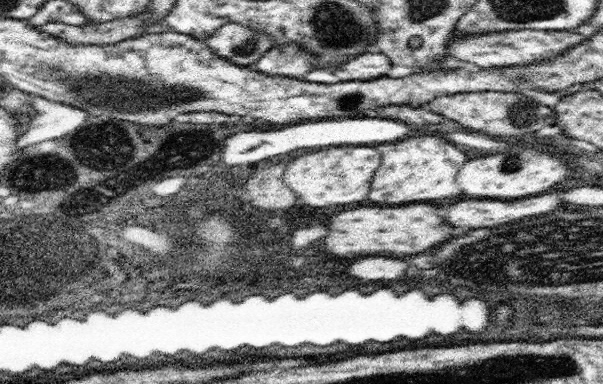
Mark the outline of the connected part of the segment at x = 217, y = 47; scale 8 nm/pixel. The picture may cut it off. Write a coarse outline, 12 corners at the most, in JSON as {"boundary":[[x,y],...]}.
{"boundary":[[234,22],[205,41],[234,65],[254,65],[272,37]]}

